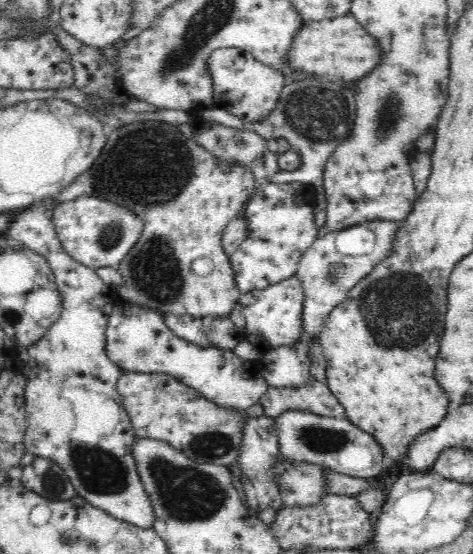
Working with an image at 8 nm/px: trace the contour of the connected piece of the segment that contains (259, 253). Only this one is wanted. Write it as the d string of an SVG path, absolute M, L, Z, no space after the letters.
M299 182L257 183L242 216L247 222L247 239L229 259L239 291L245 299L253 290L269 288L296 276L301 256L318 238L314 195L311 186Z

